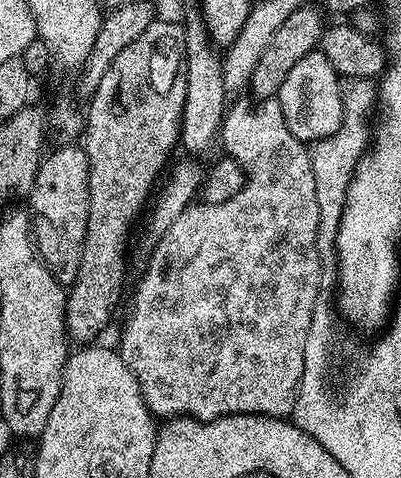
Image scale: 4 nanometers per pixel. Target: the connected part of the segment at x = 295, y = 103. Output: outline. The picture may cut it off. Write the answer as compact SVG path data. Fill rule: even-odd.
M320 53L308 54L286 76L279 91L279 101L291 132L299 141L312 144L321 138L329 138L339 129L344 118L345 100L343 82L337 70Z

